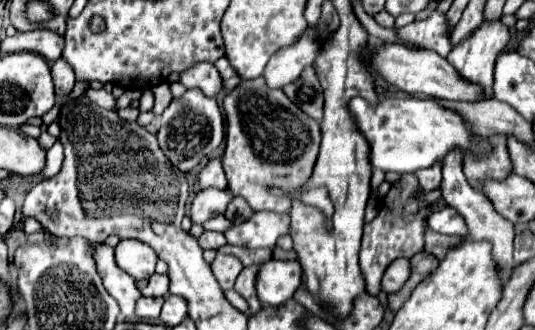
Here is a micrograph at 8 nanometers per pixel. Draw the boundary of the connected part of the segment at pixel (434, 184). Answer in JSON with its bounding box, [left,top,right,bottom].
[415,164,441,192]

